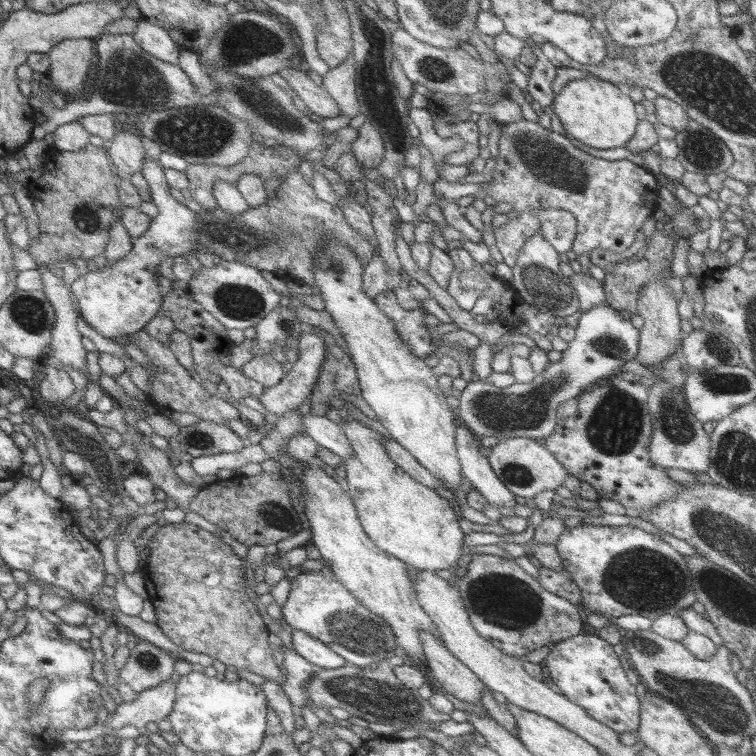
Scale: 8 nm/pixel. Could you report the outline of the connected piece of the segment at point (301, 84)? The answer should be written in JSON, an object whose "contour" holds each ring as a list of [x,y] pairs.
{"contour":[[[290,67],[283,69],[279,74],[288,82],[289,87],[294,89],[311,113],[323,119],[337,118],[340,115],[341,108],[333,97],[329,96],[328,90],[316,86],[304,72],[298,72]]]}

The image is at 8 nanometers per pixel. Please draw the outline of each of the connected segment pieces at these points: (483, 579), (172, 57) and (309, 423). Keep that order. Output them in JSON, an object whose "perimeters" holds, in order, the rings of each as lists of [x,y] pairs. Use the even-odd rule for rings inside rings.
{"perimeters":[[[[474,554],[470,557],[470,563],[466,567],[466,575],[458,581],[458,590],[460,590],[462,601],[466,603],[464,606],[473,627],[476,632],[484,638],[484,640],[489,640],[498,650],[504,652],[506,656],[513,657],[514,659],[520,659],[524,657],[528,652],[533,650],[538,650],[543,646],[549,646],[549,644],[555,644],[557,642],[562,642],[572,636],[578,636],[584,630],[584,611],[574,604],[571,604],[568,600],[564,600],[561,597],[555,596],[553,593],[546,592],[540,584],[538,584],[536,578],[529,576],[518,564],[514,561],[508,561],[505,558],[499,558],[498,556],[491,556],[488,554],[478,555]]],[[[140,20],[134,33],[138,44],[151,56],[168,64],[180,65],[182,46],[172,38],[172,33],[162,26]]],[[[309,411],[303,414],[302,422],[307,435],[319,446],[337,454],[341,460],[346,460],[353,455],[351,442],[340,424],[334,423],[326,416],[314,416]]]]}

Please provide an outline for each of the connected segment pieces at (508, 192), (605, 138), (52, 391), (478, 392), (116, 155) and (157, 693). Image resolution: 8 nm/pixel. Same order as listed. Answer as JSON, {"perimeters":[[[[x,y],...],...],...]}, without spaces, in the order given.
{"perimeters":[[[[520,120],[518,122],[514,122],[513,124],[500,124],[501,125],[501,135],[500,140],[498,142],[498,159],[495,162],[494,170],[492,171],[491,176],[493,177],[493,181],[487,184],[486,189],[481,188],[481,184],[450,184],[450,182],[446,182],[446,180],[438,180],[436,182],[436,185],[434,185],[434,194],[438,194],[438,196],[443,196],[445,200],[448,201],[456,201],[460,198],[466,197],[466,196],[475,196],[478,192],[484,191],[486,196],[491,197],[494,199],[497,203],[506,203],[510,204],[512,206],[512,211],[516,212],[518,214],[518,217],[516,217],[516,220],[511,219],[500,219],[495,225],[494,228],[494,236],[496,239],[496,246],[499,248],[503,258],[504,262],[512,268],[517,261],[519,252],[521,251],[522,246],[524,246],[524,243],[534,234],[537,233],[537,230],[539,228],[539,220],[538,217],[533,214],[533,210],[535,208],[557,208],[562,210],[567,210],[568,212],[571,212],[572,215],[574,215],[574,218],[577,220],[577,235],[575,236],[572,249],[573,251],[580,256],[589,256],[590,252],[594,252],[595,254],[602,254],[602,253],[609,253],[611,255],[619,255],[621,252],[624,252],[633,242],[634,237],[636,236],[636,233],[641,230],[644,222],[646,220],[649,220],[651,216],[653,216],[653,213],[657,210],[657,203],[655,201],[656,197],[659,195],[659,191],[661,189],[661,186],[658,184],[658,181],[656,180],[655,176],[653,176],[650,172],[650,170],[646,170],[643,167],[636,165],[635,163],[632,163],[629,159],[622,159],[622,160],[614,160],[614,161],[608,161],[602,158],[594,157],[593,155],[590,155],[589,153],[586,153],[585,151],[582,151],[580,148],[576,147],[575,145],[572,145],[572,142],[569,141],[564,135],[558,134],[556,132],[553,132],[551,130],[546,130],[546,128],[542,127],[542,124],[534,123],[534,120]]],[[[592,76],[568,82],[560,90],[560,94],[554,97],[552,108],[568,136],[598,150],[625,146],[639,124],[635,103],[628,96],[626,89]]],[[[50,365],[46,367],[46,377],[41,381],[40,392],[52,404],[59,406],[76,392],[76,382],[64,367]]],[[[599,304],[582,313],[576,326],[576,338],[567,342],[567,347],[562,352],[562,357],[557,362],[549,362],[546,368],[535,375],[532,382],[522,384],[516,382],[507,387],[496,387],[484,380],[470,381],[461,391],[460,404],[455,410],[457,420],[465,426],[476,438],[494,436],[499,440],[505,438],[524,437],[534,439],[542,443],[542,440],[554,432],[558,422],[558,405],[568,400],[578,398],[588,388],[598,385],[607,378],[616,378],[620,373],[620,367],[636,358],[639,349],[639,330],[634,328],[630,320],[620,315],[620,311],[606,304]]],[[[120,130],[118,136],[113,140],[110,148],[110,156],[121,170],[121,175],[132,177],[145,170],[147,163],[146,148],[139,136],[130,134],[130,130]]],[[[173,680],[138,695],[135,701],[118,705],[107,722],[99,722],[118,729],[132,725],[142,734],[148,733],[150,722],[163,722],[172,714],[177,703],[177,686]]]]}

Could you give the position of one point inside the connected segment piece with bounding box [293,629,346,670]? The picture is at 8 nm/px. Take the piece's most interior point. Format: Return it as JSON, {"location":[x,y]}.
{"location":[318,653]}

